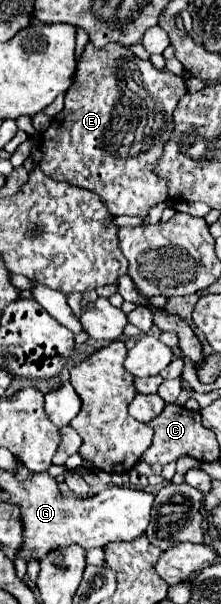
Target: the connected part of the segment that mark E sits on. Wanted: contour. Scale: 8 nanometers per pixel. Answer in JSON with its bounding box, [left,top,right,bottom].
[40,41,186,219]

